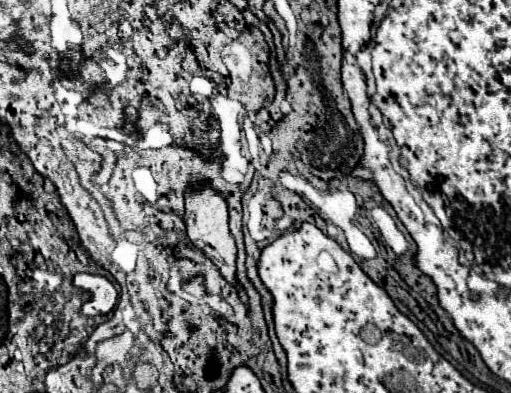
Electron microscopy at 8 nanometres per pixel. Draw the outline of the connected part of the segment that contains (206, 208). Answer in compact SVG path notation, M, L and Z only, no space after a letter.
M201 185L197 191L187 191L185 223L187 223L187 235L189 235L191 243L197 249L201 249L205 253L205 257L209 257L215 263L215 267L219 269L219 273L223 275L223 279L237 289L237 295L239 295L241 303L247 305L247 291L235 279L235 271L237 271L237 267L235 267L237 247L235 247L235 239L233 239L233 235L229 231L229 225L227 225L227 203L225 203L225 199L221 195L217 195L207 185Z

